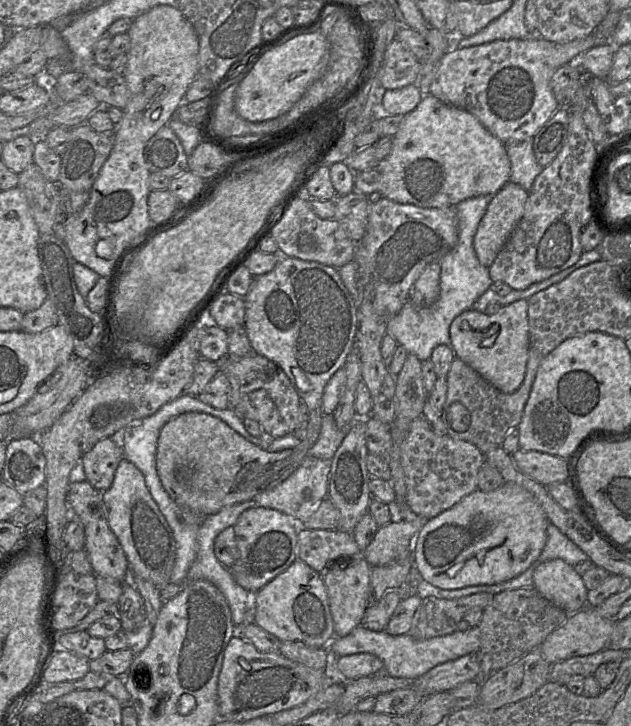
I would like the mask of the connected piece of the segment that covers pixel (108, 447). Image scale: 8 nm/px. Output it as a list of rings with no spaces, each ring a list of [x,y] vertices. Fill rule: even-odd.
[[[103,438],[82,456],[76,475],[81,475],[98,491],[105,492],[112,485],[115,471],[124,458],[122,448],[110,438]]]

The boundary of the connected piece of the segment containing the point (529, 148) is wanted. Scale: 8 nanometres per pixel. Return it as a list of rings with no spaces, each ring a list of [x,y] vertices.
[[[533,138],[514,144],[505,144],[505,146],[511,164],[510,182],[520,185],[529,192],[535,178],[545,168],[536,161]]]

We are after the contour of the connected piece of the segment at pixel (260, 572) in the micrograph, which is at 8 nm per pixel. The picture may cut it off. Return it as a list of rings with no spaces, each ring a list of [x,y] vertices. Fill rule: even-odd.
[[[254,507],[245,510],[234,524],[239,557],[228,568],[238,585],[256,594],[298,559],[300,526],[288,515],[274,509]]]

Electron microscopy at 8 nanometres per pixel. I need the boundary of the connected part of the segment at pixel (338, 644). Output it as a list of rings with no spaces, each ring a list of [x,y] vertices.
[[[360,625],[346,636],[335,636],[329,643],[328,650],[332,662],[340,656],[370,653],[381,659],[387,675],[416,679],[439,664],[478,651],[480,644],[480,630],[477,626],[465,631],[456,630],[444,636],[418,640],[408,634],[391,635],[386,630],[372,631]]]

